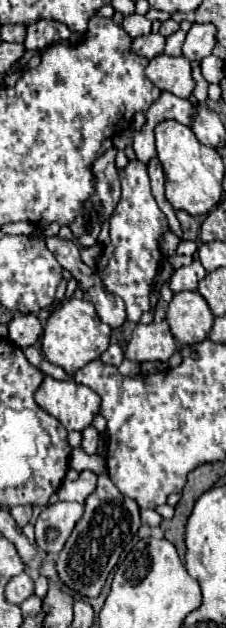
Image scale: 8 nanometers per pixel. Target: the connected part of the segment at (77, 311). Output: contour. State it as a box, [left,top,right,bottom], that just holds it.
[42,299,112,377]

